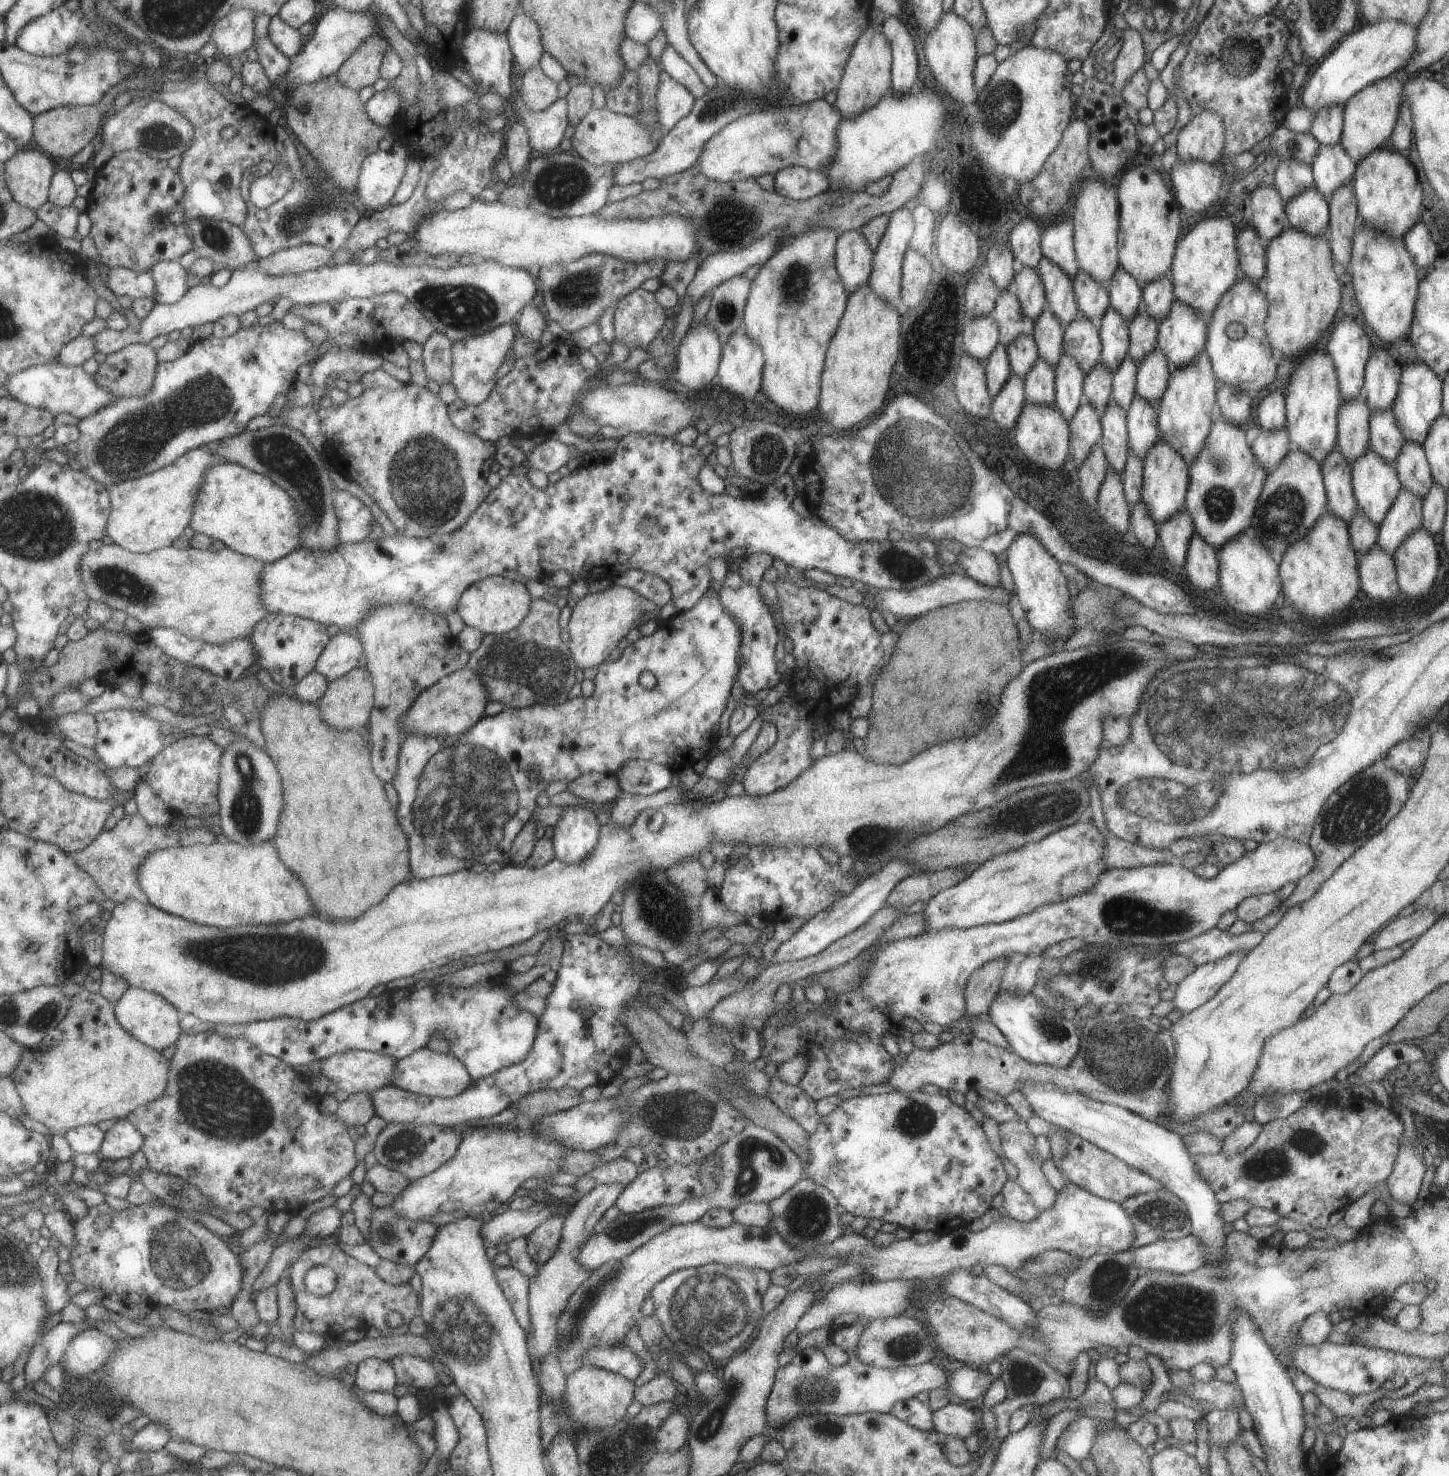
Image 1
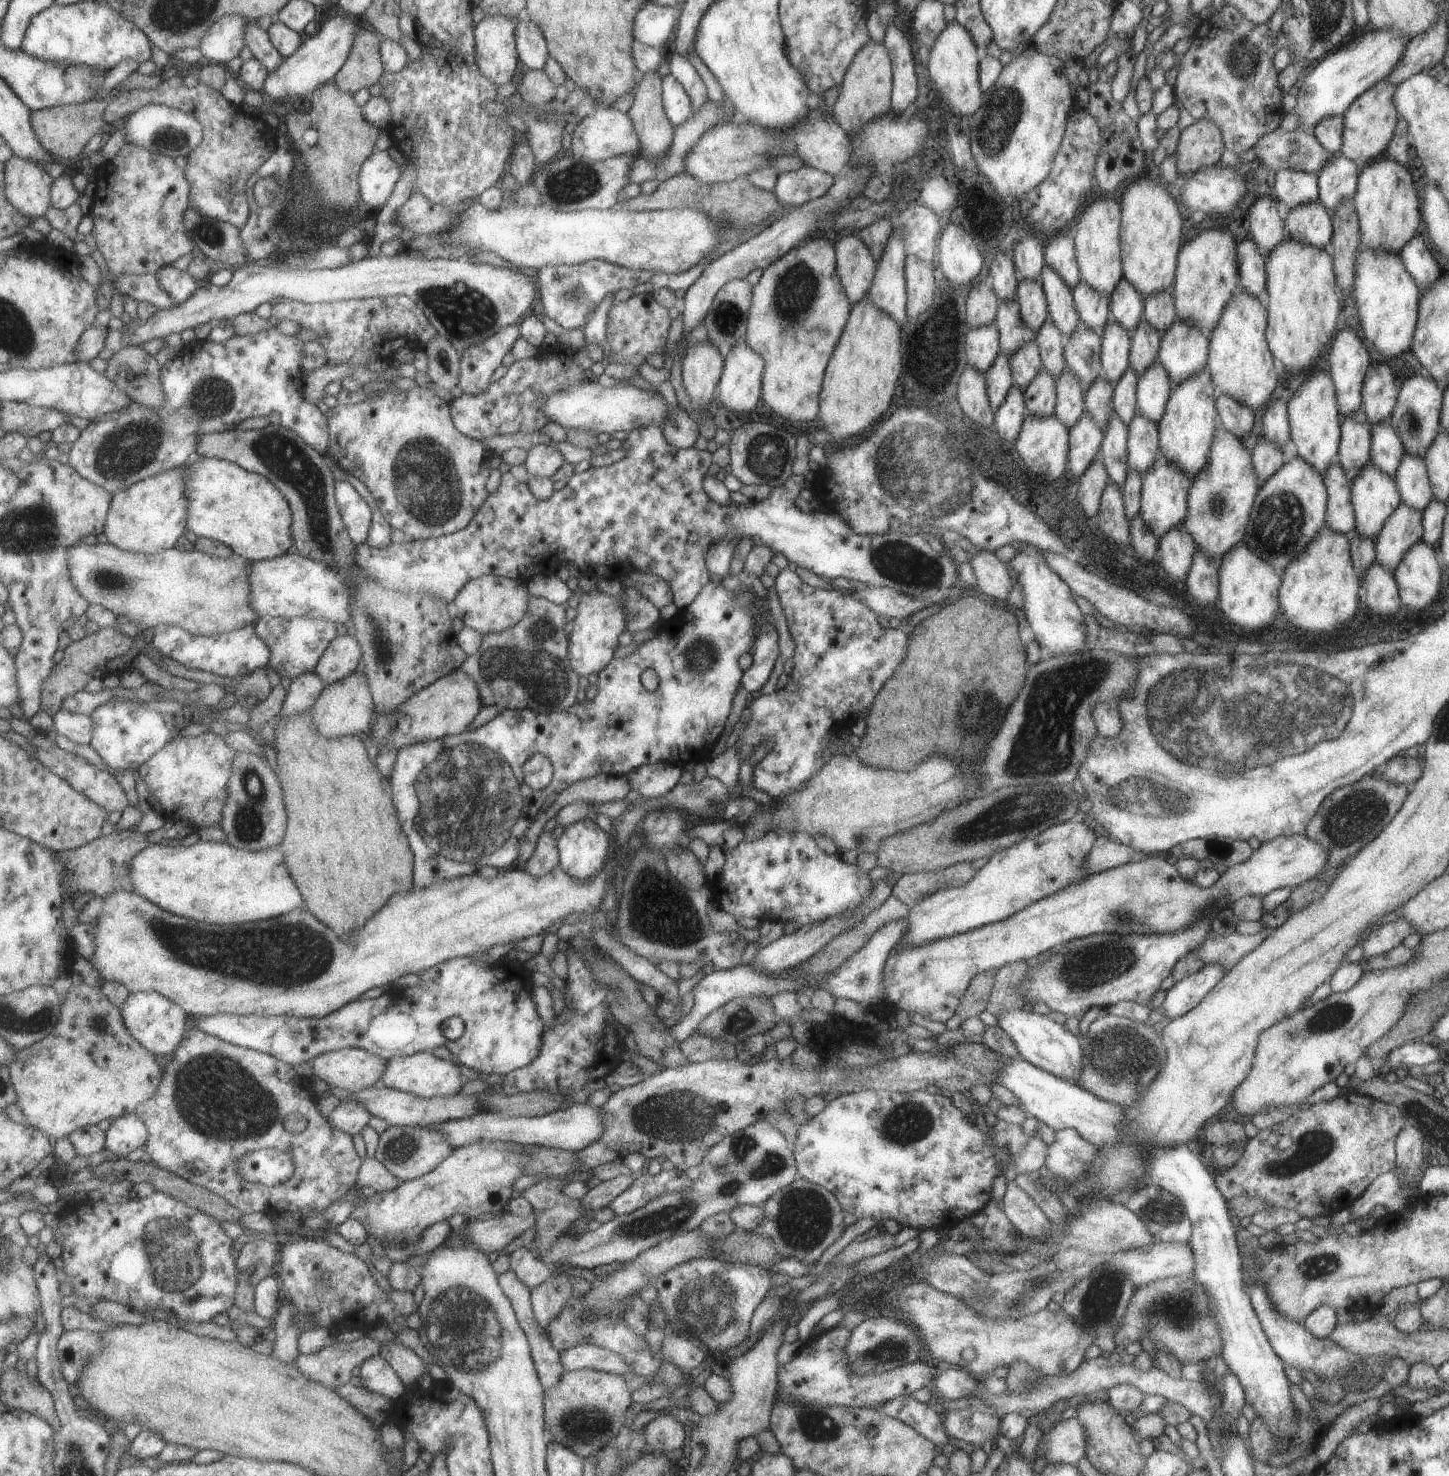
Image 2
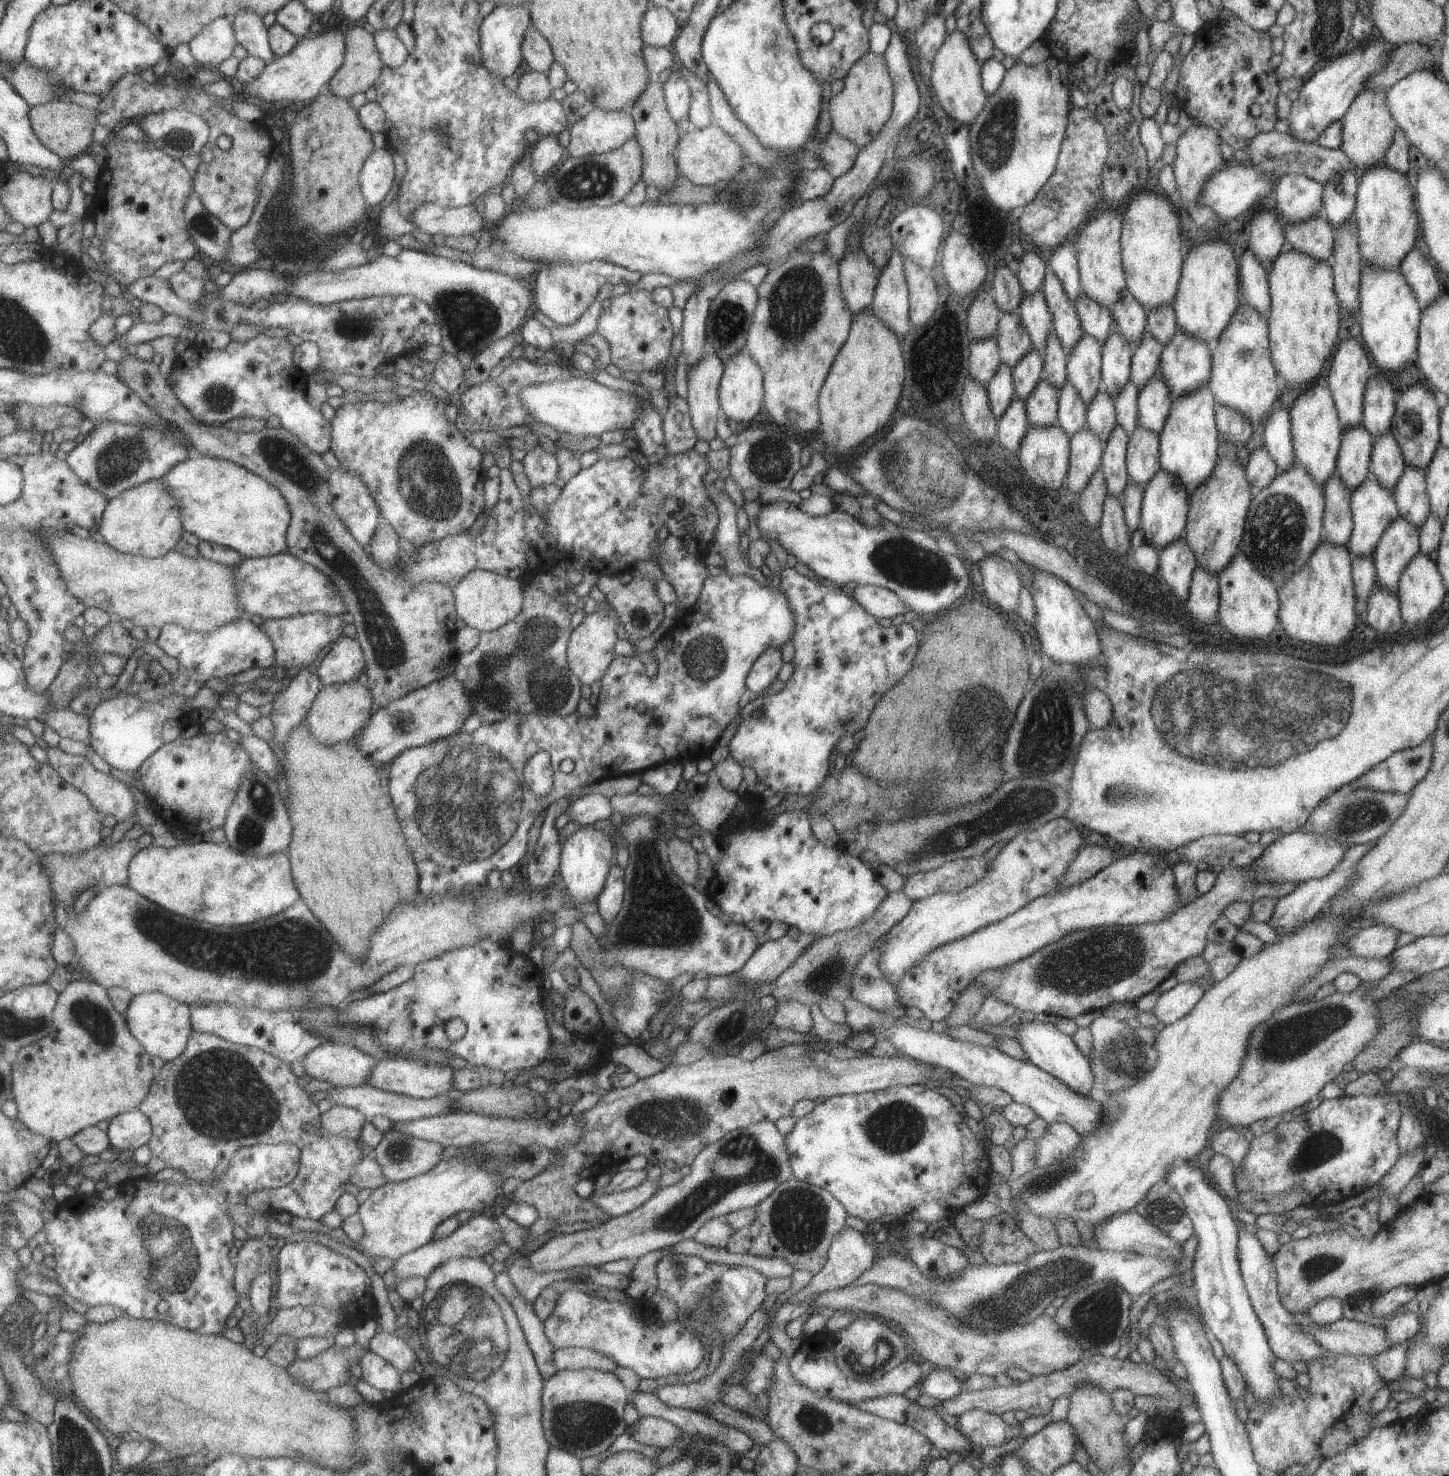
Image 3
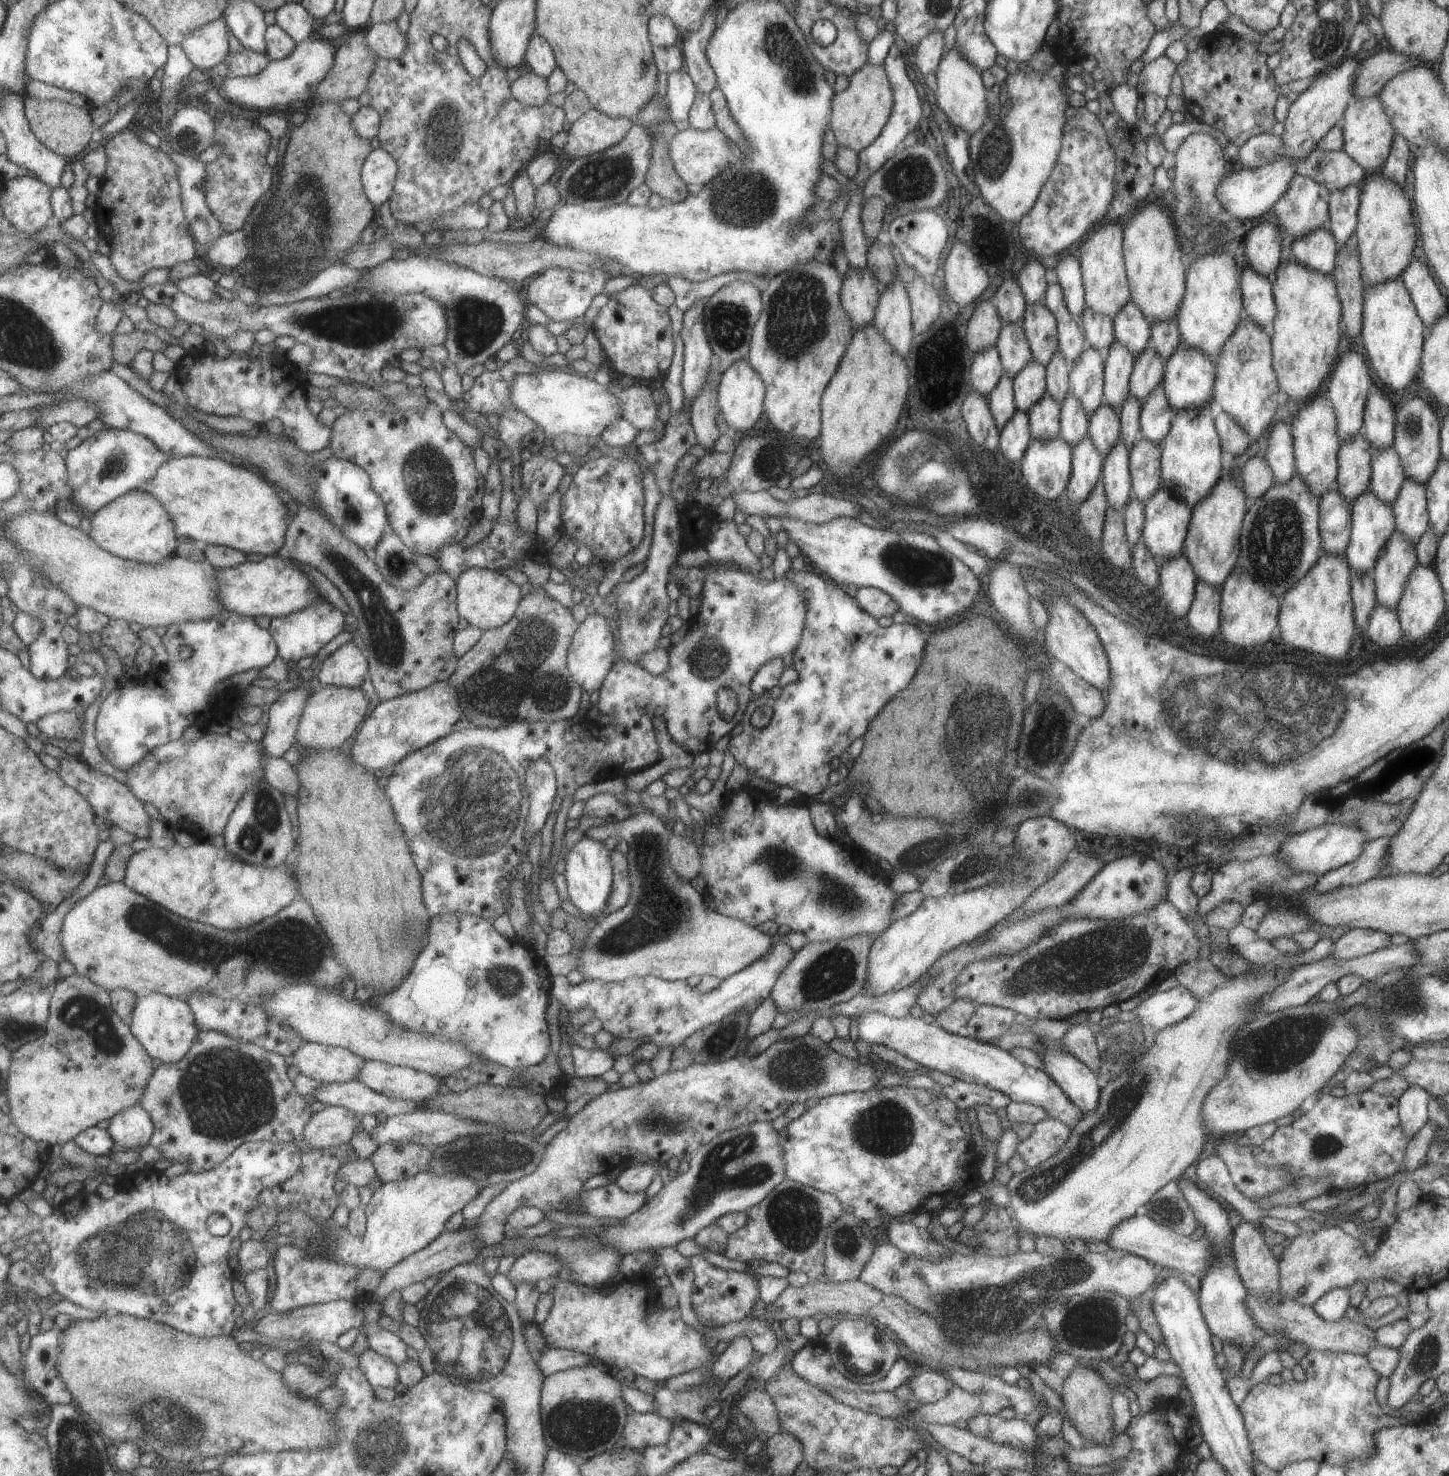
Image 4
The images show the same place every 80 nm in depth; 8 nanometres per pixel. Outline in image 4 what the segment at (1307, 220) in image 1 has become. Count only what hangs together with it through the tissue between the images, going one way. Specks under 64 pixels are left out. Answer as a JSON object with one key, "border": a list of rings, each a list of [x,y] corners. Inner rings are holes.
{"border":[[[1319,227],[1291,239],[1294,260],[1320,273],[1331,274],[1338,246],[1327,227]]]}

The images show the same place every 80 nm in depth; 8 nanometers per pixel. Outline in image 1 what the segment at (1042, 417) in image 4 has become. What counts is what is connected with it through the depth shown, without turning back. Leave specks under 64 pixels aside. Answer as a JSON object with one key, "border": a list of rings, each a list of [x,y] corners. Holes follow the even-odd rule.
{"border":[[[1038,356],[1023,379],[1027,401],[1033,404],[1053,405],[1054,366]]]}

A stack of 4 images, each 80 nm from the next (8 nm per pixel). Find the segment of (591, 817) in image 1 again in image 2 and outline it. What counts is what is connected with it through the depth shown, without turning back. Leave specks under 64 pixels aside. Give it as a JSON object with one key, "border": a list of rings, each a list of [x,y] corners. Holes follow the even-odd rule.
{"border":[[[581,817],[565,825],[556,840],[558,865],[574,879],[588,879],[609,863],[609,844],[609,834],[601,830],[594,818]]]}

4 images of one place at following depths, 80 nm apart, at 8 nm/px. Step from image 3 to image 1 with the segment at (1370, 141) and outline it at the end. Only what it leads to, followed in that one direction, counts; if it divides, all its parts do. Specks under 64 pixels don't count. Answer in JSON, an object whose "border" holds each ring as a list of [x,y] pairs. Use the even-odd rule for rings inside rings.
{"border":[[[1396,73],[1374,80],[1353,93],[1342,106],[1342,131],[1340,145],[1347,156],[1356,163],[1366,157],[1372,150],[1383,147],[1393,132],[1400,102],[1402,101],[1402,83]]]}

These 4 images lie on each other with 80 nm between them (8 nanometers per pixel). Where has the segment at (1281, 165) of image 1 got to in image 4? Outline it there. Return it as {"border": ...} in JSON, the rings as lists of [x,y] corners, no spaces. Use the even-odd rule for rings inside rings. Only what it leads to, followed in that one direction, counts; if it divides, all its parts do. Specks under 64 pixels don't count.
{"border":[[[1293,173],[1273,211],[1289,238],[1300,237],[1328,224],[1330,192],[1306,176]]]}

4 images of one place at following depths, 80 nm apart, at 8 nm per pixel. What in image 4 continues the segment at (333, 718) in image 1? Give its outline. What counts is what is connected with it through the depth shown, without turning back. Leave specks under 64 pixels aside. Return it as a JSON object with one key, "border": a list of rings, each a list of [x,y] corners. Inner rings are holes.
{"border":[[[319,686],[312,694],[300,720],[298,744],[310,749],[334,749],[343,746],[369,716],[369,699],[363,688]]]}

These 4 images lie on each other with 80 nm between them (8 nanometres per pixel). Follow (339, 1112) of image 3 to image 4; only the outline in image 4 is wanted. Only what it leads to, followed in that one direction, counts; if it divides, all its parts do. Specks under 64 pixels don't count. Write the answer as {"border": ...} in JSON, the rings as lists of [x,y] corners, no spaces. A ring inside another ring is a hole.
{"border":[[[328,1105],[315,1113],[305,1129],[306,1139],[314,1147],[329,1148],[347,1144],[361,1127],[361,1116],[347,1107]]]}

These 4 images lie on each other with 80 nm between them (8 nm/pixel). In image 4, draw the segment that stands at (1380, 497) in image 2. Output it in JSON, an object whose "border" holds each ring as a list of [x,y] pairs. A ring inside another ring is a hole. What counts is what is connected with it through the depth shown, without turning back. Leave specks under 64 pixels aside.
{"border":[[[1370,488],[1363,492],[1363,494],[1358,494],[1357,498],[1352,500],[1350,507],[1352,527],[1348,545],[1343,554],[1350,570],[1360,573],[1369,573],[1374,567],[1379,549],[1382,548],[1383,544],[1385,544],[1385,540],[1391,536],[1393,529],[1395,529],[1394,514],[1391,505],[1379,500]]]}

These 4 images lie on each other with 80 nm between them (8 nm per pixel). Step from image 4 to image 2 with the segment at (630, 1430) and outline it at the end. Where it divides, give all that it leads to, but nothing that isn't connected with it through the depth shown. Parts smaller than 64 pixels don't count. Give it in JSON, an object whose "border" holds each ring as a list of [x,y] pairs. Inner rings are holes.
{"border":[[[661,1413],[644,1428],[644,1437],[651,1451],[669,1452],[681,1448],[688,1433],[687,1428],[669,1413]]]}

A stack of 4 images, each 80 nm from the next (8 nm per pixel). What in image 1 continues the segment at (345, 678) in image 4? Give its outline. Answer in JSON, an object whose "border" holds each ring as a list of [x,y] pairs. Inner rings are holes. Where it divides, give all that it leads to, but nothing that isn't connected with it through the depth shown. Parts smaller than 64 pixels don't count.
{"border":[[[341,630],[328,642],[324,653],[319,657],[316,670],[330,681],[335,681],[359,667],[363,654],[365,649],[362,640]]]}

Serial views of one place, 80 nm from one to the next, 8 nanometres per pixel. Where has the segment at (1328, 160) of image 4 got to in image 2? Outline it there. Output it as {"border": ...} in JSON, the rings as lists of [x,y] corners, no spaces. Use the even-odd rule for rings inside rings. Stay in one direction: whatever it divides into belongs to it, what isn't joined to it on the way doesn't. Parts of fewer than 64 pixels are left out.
{"border":[[[1277,127],[1255,144],[1256,160],[1276,173],[1281,169],[1310,172],[1315,176],[1333,153],[1325,150],[1317,139],[1301,129],[1286,131]]]}

